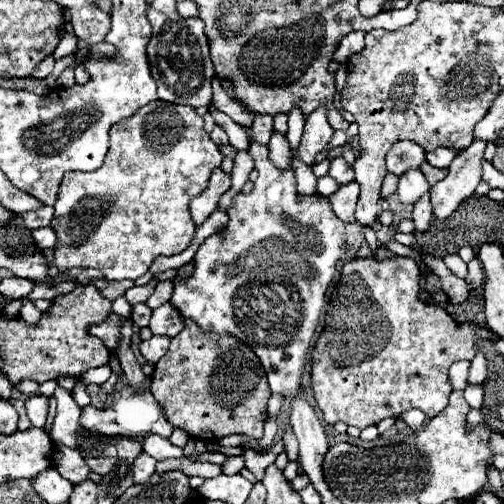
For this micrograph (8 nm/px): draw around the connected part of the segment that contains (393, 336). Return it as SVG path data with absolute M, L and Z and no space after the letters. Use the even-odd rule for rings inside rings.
M369 257L369 259L351 259L351 261L347 261L343 265L341 279L335 285L333 299L329 301L329 309L327 309L327 317L325 317L325 329L323 329L319 341L317 341L319 347L315 345L315 349L313 349L313 369L311 369L311 387L313 387L313 393L315 393L317 405L323 411L325 421L329 425L333 425L337 421L343 421L347 425L355 425L359 429L365 429L369 425L381 423L387 417L397 419L401 413L405 413L409 409L421 409L427 417L435 417L441 409L445 409L449 393L451 393L449 379L447 379L447 371L449 371L451 363L455 363L459 359L473 359L475 357L477 343L481 341L481 337L479 337L481 327L475 325L475 323L457 323L445 311L443 305L421 301L417 297L417 271L419 271L417 263L413 259L409 259L409 257L393 257L393 259L385 259L385 261L377 261L373 257Z

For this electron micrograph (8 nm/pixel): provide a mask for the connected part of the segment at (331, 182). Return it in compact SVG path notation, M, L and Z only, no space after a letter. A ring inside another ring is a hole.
M325 175L325 177L321 177L321 179L317 179L317 193L321 193L321 195L325 195L325 197L329 197L333 191L337 191L337 181L335 179L331 179L329 175Z

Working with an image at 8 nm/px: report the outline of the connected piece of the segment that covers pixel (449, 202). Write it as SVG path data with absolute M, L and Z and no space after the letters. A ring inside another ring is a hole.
M473 141L453 165L449 165L449 173L443 181L431 187L431 207L435 219L447 219L461 205L461 201L469 199L475 187L481 183L481 161L487 141Z

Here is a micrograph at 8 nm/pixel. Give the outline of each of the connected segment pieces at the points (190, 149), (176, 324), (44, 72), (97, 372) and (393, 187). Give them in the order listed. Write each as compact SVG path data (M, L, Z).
M151 101L133 117L115 123L109 131L109 151L101 169L91 173L65 173L55 201L51 227L57 233L55 265L59 271L75 267L93 267L105 273L105 279L135 280L149 271L157 255L177 255L195 237L195 225L189 213L189 201L201 195L213 171L221 167L223 153L211 135L203 129L203 119L191 105L169 101Z
M165 303L165 305L157 307L153 311L151 321L149 321L149 329L155 335L175 337L179 331L183 331L183 327L185 327L185 321L183 321L181 313L171 303Z
M47 55L39 65L37 65L37 69L33 71L33 77L37 77L37 79L43 79L43 77L47 77L51 71L53 71L53 63L55 63L55 59L53 59L53 55Z
M103 365L103 367L89 369L89 371L81 377L81 381L83 381L85 385L89 385L89 383L101 385L101 383L105 383L109 377L111 377L111 365Z
M387 173L383 180L380 196L386 198L390 194L393 194L397 190L399 177L393 173Z

